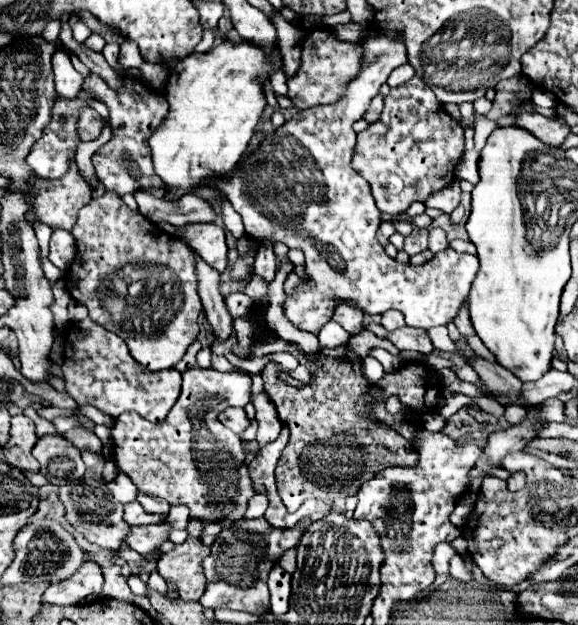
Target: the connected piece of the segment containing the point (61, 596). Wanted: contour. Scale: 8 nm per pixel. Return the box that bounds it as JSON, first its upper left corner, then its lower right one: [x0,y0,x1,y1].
[43,561,103,605]

